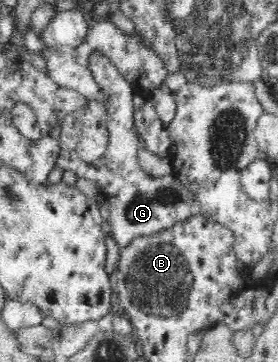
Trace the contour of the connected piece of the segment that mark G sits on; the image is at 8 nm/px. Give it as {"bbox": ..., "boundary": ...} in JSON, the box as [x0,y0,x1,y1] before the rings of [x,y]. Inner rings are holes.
{"bbox":[87,51,202,249],"boundary":[[[92,51],[88,55],[87,67],[91,72],[91,78],[96,81],[100,87],[104,97],[103,105],[106,109],[107,129],[109,130],[109,143],[106,152],[103,154],[104,164],[100,168],[100,184],[105,196],[110,203],[110,214],[108,223],[111,228],[111,234],[114,240],[118,243],[120,249],[126,248],[134,238],[140,236],[150,236],[156,232],[162,232],[171,226],[174,226],[178,221],[186,220],[194,213],[202,213],[200,203],[195,198],[195,195],[190,192],[182,181],[178,180],[174,175],[168,177],[152,177],[150,176],[138,162],[138,152],[142,145],[142,140],[134,124],[134,92],[133,84],[120,73],[118,67],[112,63],[110,58],[106,57],[102,51]]]}

